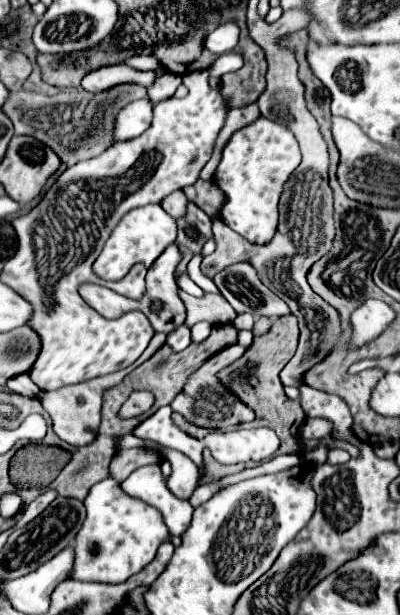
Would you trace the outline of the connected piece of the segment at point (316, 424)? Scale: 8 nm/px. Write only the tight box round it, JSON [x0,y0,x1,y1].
[300,418,330,440]

